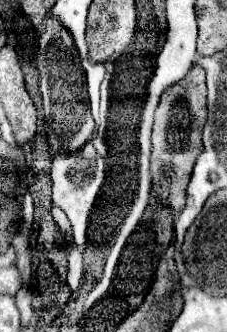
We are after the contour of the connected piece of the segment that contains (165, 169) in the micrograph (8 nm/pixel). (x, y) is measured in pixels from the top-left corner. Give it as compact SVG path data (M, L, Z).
M193 65L191 71L163 91L159 99L159 107L155 111L155 125L153 125L153 153L151 153L151 175L153 175L153 189L155 195L167 203L175 213L179 213L185 205L185 189L193 171L193 165L203 151L201 131L207 121L205 109L205 71L201 65Z

